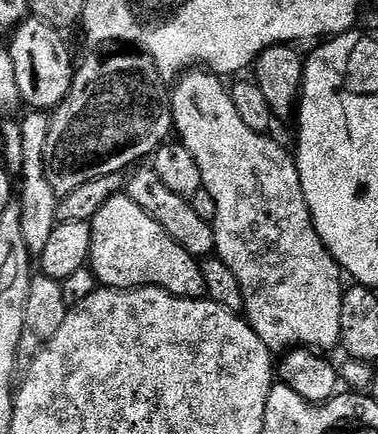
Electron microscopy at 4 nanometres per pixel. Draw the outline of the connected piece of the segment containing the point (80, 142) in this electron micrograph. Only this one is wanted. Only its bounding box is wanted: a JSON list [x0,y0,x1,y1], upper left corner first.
[43,48,175,196]

